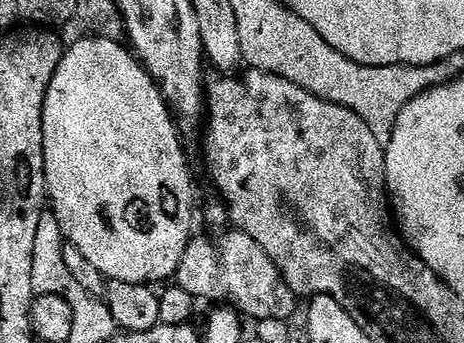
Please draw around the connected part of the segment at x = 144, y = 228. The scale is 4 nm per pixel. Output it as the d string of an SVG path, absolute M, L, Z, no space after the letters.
M86 35L82 41L69 46L63 52L60 59L60 67L56 67L56 75L52 75L52 83L48 87L48 95L44 99L44 163L46 164L46 191L48 194L49 204L52 206L52 211L56 215L56 219L62 228L63 238L69 244L76 247L76 251L81 251L84 254L84 259L88 259L88 263L92 263L92 267L96 267L96 271L100 271L107 281L119 281L120 283L140 283L141 285L153 286L154 281L166 281L177 274L180 267L180 259L184 259L184 251L188 247L192 230L190 228L194 225L194 181L190 178L190 165L186 162L186 153L182 150L182 141L178 138L179 126L176 124L175 118L172 116L172 110L166 104L166 99L162 95L161 89L158 87L158 82L146 72L141 61L125 44L117 41L109 41L103 37L95 37L93 35Z

